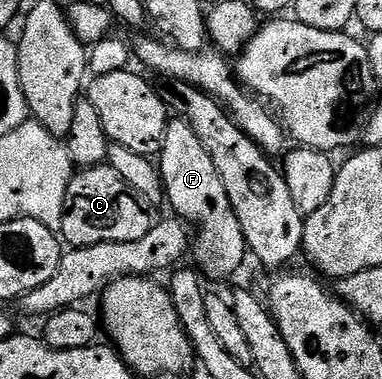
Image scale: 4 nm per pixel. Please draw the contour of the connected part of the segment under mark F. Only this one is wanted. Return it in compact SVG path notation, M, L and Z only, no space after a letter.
M175 117L168 122L157 166L163 179L166 202L171 202L175 210L172 212L184 223L199 229L193 237L194 266L208 280L223 279L233 274L242 265L243 258L248 258L247 242L237 221L237 213L229 201L229 193L225 193L225 185L217 173L217 165L213 165L213 157L205 153L205 145L201 145L197 133L193 133L183 119Z

